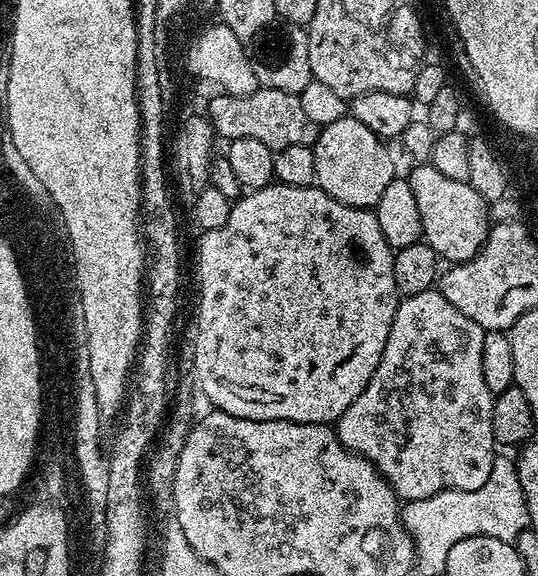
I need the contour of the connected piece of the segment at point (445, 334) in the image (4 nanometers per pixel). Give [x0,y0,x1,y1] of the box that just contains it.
[335,289,495,500]

